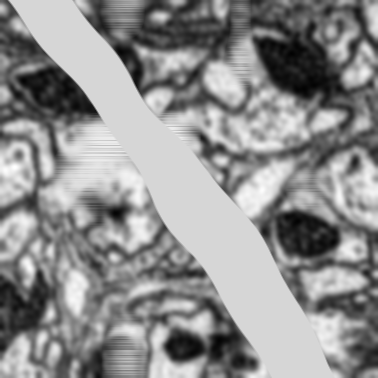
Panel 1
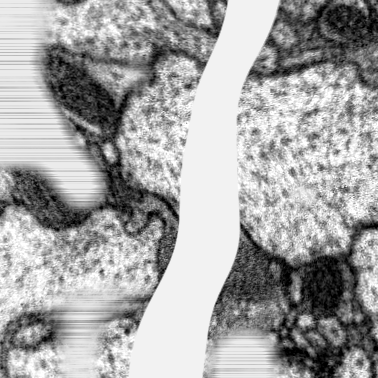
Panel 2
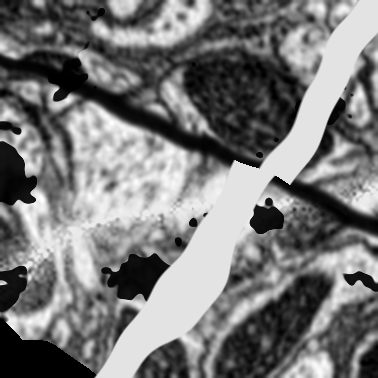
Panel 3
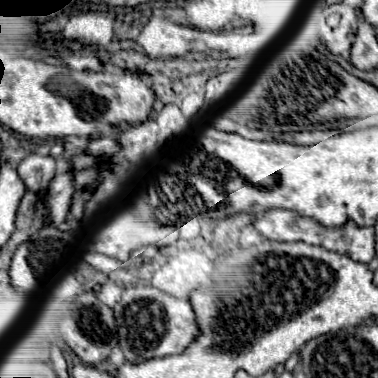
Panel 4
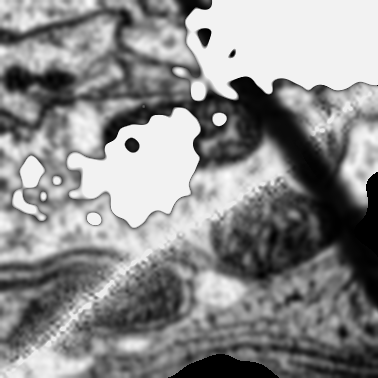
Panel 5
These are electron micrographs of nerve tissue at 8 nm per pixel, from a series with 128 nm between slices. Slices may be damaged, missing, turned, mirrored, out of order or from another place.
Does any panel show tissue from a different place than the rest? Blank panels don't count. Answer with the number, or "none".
2

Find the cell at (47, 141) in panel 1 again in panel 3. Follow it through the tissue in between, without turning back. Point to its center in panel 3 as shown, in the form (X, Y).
(29, 88)

